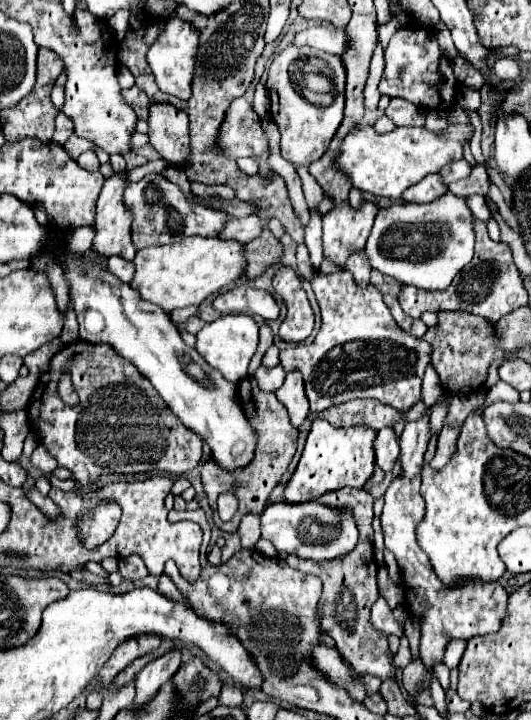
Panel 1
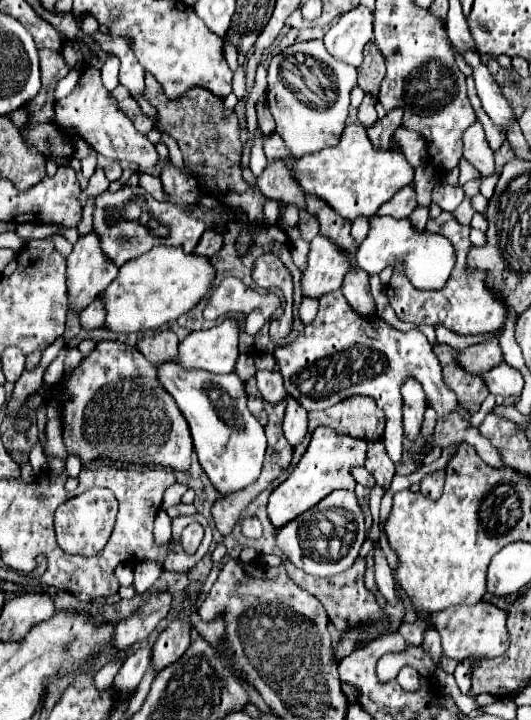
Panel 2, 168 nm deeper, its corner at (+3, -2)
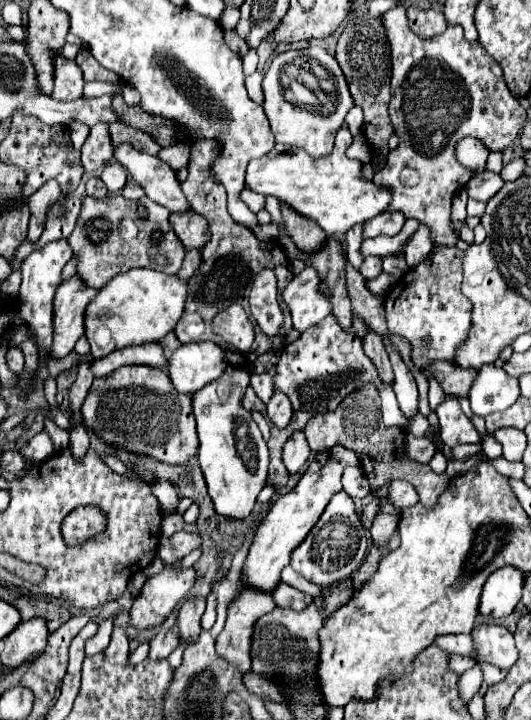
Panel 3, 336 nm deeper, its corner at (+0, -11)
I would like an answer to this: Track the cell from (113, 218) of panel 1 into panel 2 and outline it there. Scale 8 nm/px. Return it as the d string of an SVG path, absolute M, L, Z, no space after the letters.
M94 230L78 238L78 242L74 244L74 250L66 258L66 262L68 262L68 304L74 310L84 310L98 294L102 294L106 290L106 286L118 276L118 270L120 270L104 254L100 236Z

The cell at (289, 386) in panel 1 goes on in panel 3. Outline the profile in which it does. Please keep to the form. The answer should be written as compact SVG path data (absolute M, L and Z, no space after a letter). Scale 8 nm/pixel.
M301 431L291 435L291 439L283 447L283 463L287 467L287 473L295 475L305 465L305 461L309 459L309 453L311 453L311 449L305 441L305 435Z

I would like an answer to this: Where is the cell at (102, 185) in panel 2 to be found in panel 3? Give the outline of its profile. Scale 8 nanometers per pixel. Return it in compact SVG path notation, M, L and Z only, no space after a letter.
M95 125L87 137L87 141L81 147L81 155L83 155L83 167L89 173L99 171L111 157L113 157L113 149L111 149L111 139L109 139L109 131L107 125Z

